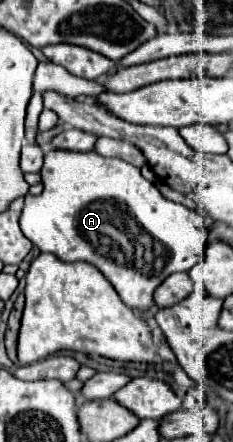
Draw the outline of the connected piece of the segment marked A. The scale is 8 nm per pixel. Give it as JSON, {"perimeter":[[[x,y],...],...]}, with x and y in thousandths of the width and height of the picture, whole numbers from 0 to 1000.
{"perimeter":[[[215,339],[197,353],[189,353],[189,376],[180,376],[180,416],[189,416],[189,430],[180,439],[163,443],[137,443],[120,439],[112,443],[112,457],[103,457],[103,475],[94,475],[94,489],[86,489],[86,516],[103,525],[112,538],[129,538],[146,548],[146,557],[172,561],[172,570],[215,570],[232,579],[249,579],[266,593],[378,593],[378,597],[403,597],[446,624],[455,633],[489,647],[489,656],[506,661],[506,670],[524,674],[532,688],[549,688],[567,701],[635,701],[635,697],[661,697],[661,683],[652,683],[652,661],[678,643],[695,643],[695,633],[712,633],[730,620],[747,615],[798,615],[815,606],[833,606],[850,597],[850,588],[867,584],[867,570],[876,570],[876,557],[893,548],[893,511],[876,502],[876,489],[867,480],[833,480],[781,462],[755,462],[755,457],[730,457],[712,452],[687,430],[609,403],[601,394],[601,380],[567,376],[558,367],[532,367],[515,357],[446,357],[446,353],[421,353],[412,344],[283,344],[283,339]]]}

